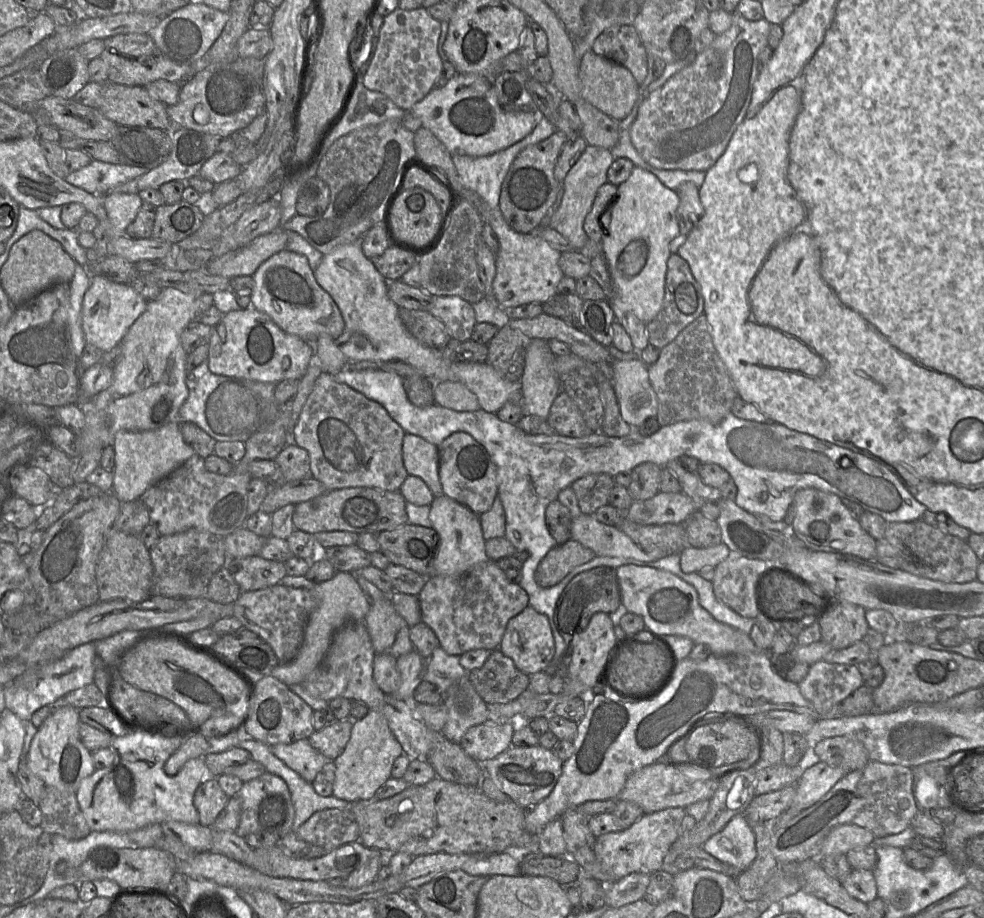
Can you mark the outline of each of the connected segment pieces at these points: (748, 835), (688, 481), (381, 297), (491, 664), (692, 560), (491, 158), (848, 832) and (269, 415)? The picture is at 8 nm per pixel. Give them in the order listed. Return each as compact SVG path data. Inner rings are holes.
M738 814L721 831L709 838L703 844L702 849L732 868L734 870L733 877L736 877L745 871L756 858L755 834L744 814Z
M679 460L670 461L665 467L676 475L682 487L682 492L692 499L697 510L710 501L721 500L719 488L706 485L698 473L685 469Z
M360 240L323 255L314 276L341 312L345 328L335 339L335 344L348 361L401 361L415 368L429 381L459 382L477 396L480 408L489 413L496 413L508 401L523 403L521 383L506 380L487 361L451 361L443 356L442 349L428 347L414 338L403 325L399 308L388 297L386 279L365 256Z
M499 649L493 650L481 668L468 672L477 693L487 704L508 703L517 699L530 682L513 660Z
M724 543L706 548L688 546L680 553L681 570L684 573L693 573L704 567L714 568L725 560L730 553L730 549Z
M540 117L540 121L530 134L506 149L479 157L452 154L452 159L461 182L469 189L475 191L490 207L494 209L499 208L501 186L515 158L526 147L545 140L556 131L555 125L546 118Z
M853 824L840 825L833 828L826 836L820 853L824 856L845 855L852 849L874 845L874 840L875 836L865 828Z
M208 360L188 371L188 397L179 410L180 422L192 422L216 441L246 442L254 433L271 424L279 407L275 403L275 385L210 372Z

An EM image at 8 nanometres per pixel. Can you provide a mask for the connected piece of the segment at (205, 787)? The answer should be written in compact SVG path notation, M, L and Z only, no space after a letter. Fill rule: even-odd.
M207 776L194 794L194 806L203 826L212 827L225 808L229 797L221 789L217 777Z

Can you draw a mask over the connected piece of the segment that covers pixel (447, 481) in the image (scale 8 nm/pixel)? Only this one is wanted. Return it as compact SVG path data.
M456 432L437 446L439 479L443 494L465 505L477 515L487 512L498 495L497 468L489 453L466 432Z

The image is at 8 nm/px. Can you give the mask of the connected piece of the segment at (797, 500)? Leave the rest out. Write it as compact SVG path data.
M805 488L797 491L793 500L794 521L791 531L807 547L867 561L876 560L877 541L862 528L839 496L815 488Z

